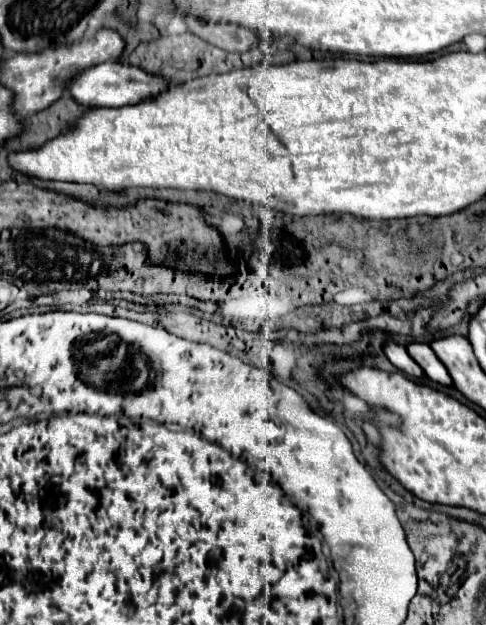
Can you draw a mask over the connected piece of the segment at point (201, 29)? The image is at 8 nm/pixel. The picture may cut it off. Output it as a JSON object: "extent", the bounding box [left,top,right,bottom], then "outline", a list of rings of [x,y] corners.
{"extent":[183,16,255,52],"outline":[[[183,16],[189,30],[209,44],[215,44],[227,52],[247,52],[255,46],[255,32],[233,24],[203,24],[193,16]]]}

